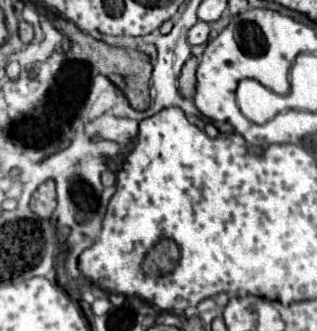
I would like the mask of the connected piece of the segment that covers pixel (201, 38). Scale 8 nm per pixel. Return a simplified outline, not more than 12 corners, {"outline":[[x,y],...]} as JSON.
{"outline":[[197,22],[189,30],[189,44],[207,44],[209,24]]}

